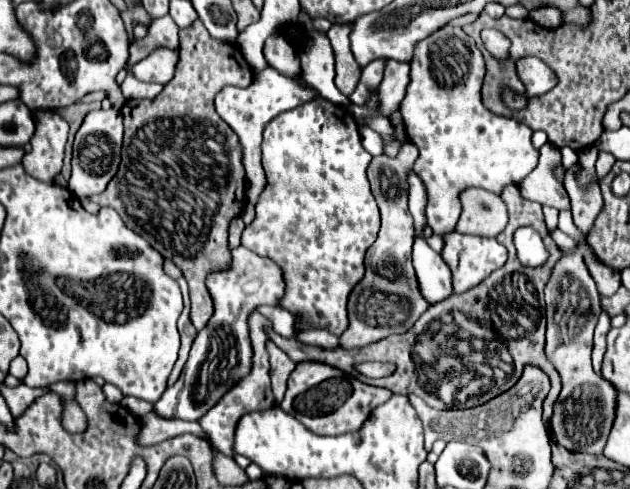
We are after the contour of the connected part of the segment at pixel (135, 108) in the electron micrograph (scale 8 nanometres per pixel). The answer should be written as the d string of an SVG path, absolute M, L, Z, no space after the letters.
M197 21L187 29L179 31L179 61L175 65L175 77L163 87L153 99L127 101L125 115L125 139L121 151L121 165L101 195L91 197L101 207L113 207L129 229L145 237L163 257L169 259L183 271L189 281L191 293L191 321L201 331L213 313L213 301L207 293L205 279L215 271L231 265L229 251L229 223L239 217L245 207L245 171L239 153L239 137L233 129L215 113L213 99L225 85L247 87L253 81L253 73L245 63L239 47L227 41L215 41L207 29Z

